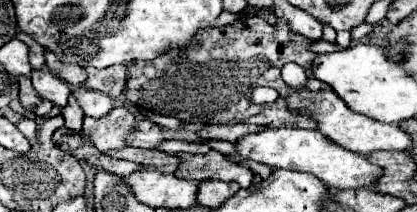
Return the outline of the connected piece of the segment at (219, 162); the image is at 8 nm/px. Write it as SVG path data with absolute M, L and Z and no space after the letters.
M210 150L208 154L180 154L182 162L176 170L178 178L186 180L224 180L224 182L238 182L240 188L250 188L254 172L242 164L230 162L228 156L220 154L218 150Z

